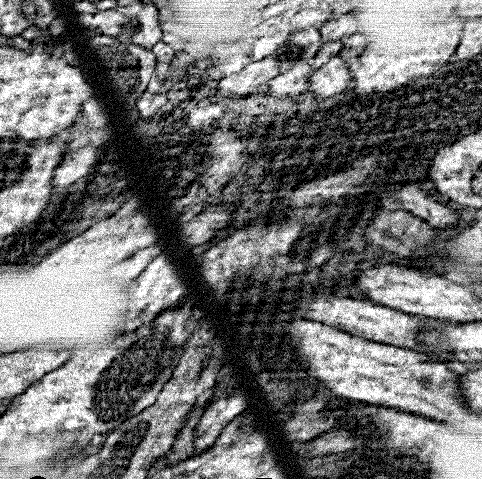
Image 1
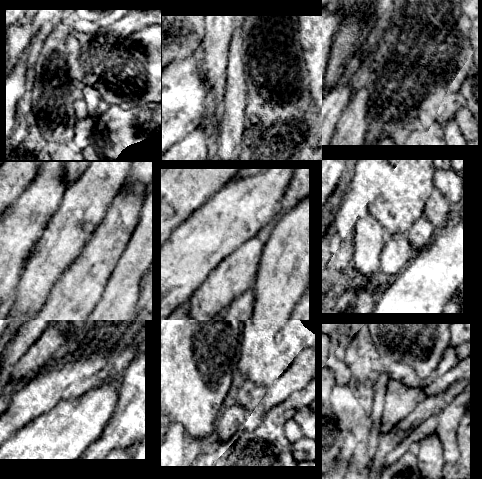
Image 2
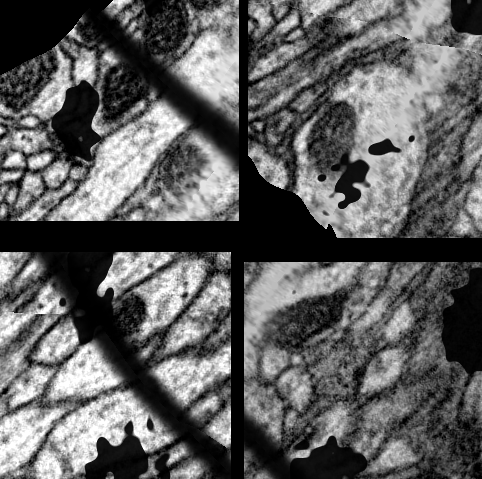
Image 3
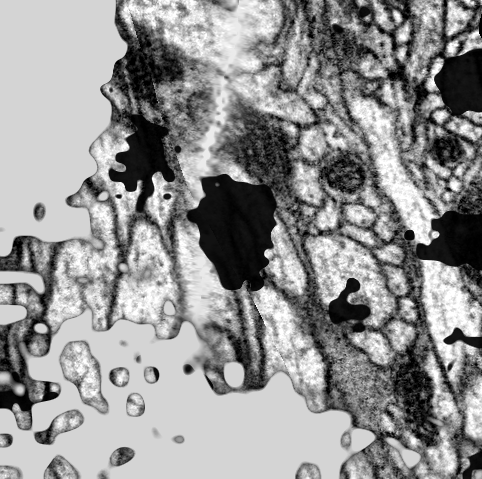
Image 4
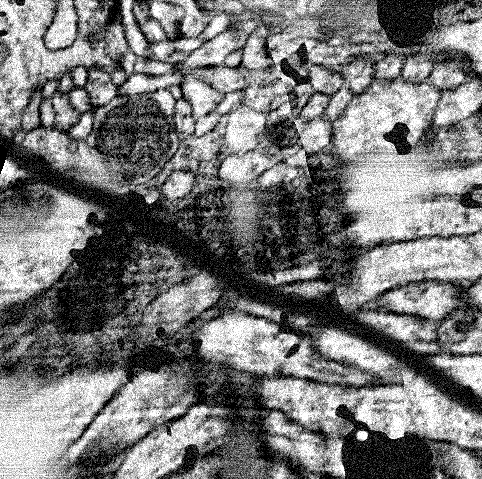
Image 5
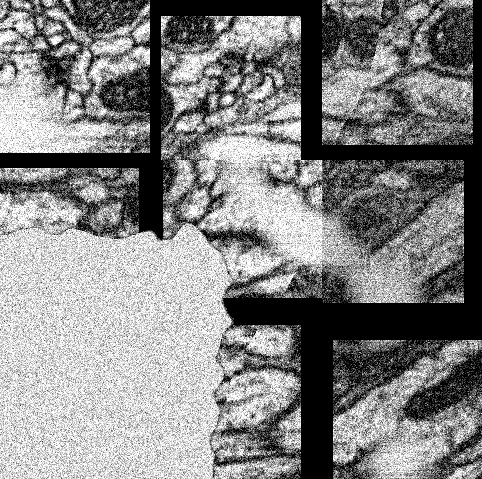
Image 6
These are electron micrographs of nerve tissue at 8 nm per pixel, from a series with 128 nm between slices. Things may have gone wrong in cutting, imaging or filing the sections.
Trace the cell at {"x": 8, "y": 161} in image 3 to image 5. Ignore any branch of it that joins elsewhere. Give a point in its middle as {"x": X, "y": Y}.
{"x": 136, "y": 85}

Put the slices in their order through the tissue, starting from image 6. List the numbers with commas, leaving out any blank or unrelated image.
6, 3, 4, 2, 5, 1

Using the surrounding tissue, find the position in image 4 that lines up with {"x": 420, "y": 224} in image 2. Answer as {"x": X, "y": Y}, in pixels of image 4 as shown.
{"x": 410, "y": 308}

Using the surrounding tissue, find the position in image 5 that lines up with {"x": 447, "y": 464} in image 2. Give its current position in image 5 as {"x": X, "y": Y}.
{"x": 229, "y": 18}

